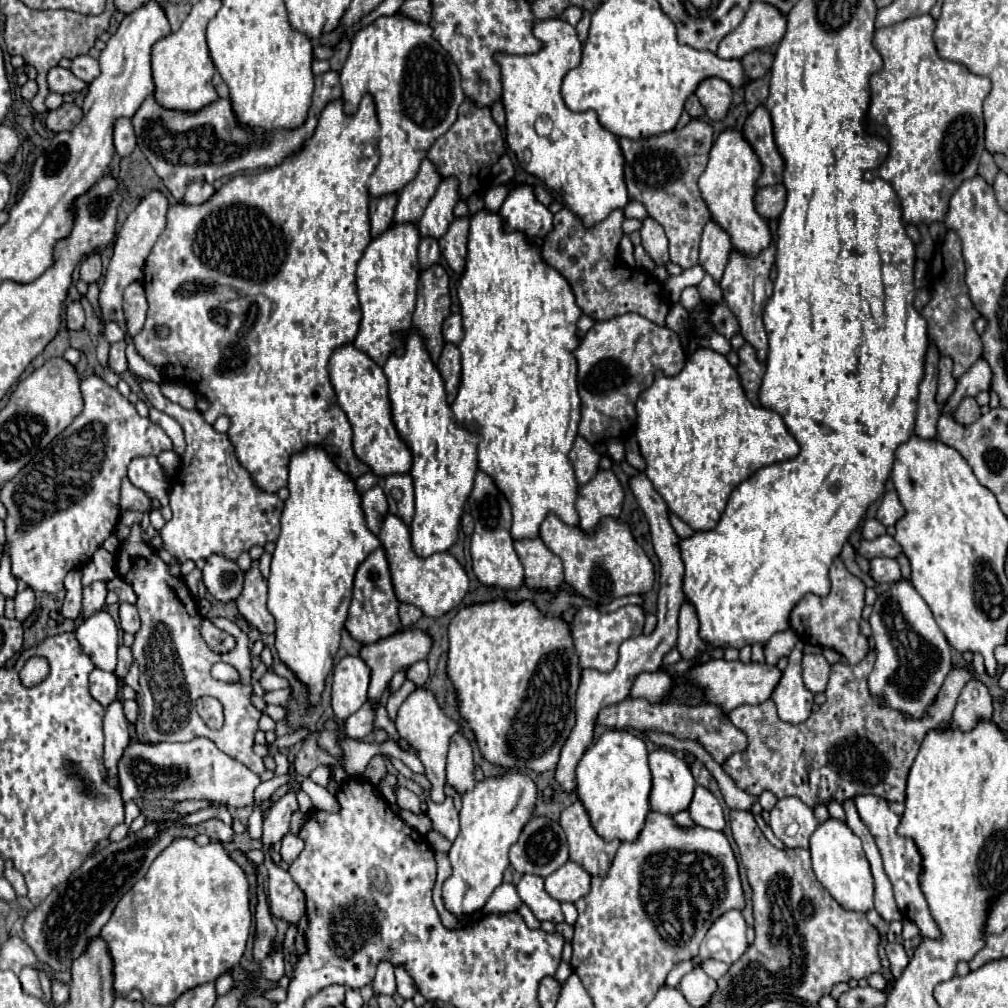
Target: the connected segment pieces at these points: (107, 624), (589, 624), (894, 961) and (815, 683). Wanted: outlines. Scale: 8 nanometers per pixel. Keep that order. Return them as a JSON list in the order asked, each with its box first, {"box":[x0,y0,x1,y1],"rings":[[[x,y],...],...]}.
[{"box":[74,611,118,671],"rings":[[[98,611],[90,619],[82,621],[74,631],[82,653],[102,671],[116,669],[116,649],[118,649],[118,627],[106,611]]]},{"box":[572,605,644,671],"rings":[[[626,605],[616,609],[614,613],[600,613],[598,609],[582,607],[572,623],[572,639],[574,649],[580,659],[582,669],[596,669],[596,671],[612,671],[618,661],[618,647],[624,639],[642,635],[644,627],[644,611],[638,605]]]},{"box":[886,943,908,979],"rings":[[[888,943],[886,945],[886,957],[890,961],[890,969],[892,969],[892,975],[894,979],[898,979],[904,971],[904,967],[908,965],[908,957],[906,957],[906,951],[900,943]]]},{"box":[802,655,830,693],"rings":[[[804,655],[802,677],[808,691],[824,693],[830,677],[830,663],[824,659],[824,655]]]}]

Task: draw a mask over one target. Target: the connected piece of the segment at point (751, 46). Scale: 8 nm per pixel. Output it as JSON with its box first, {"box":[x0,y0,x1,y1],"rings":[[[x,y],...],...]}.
{"box":[718,3,786,59],"rings":[[[752,3],[742,23],[718,45],[720,59],[742,59],[744,55],[778,43],[786,33],[786,17],[768,3]]]}

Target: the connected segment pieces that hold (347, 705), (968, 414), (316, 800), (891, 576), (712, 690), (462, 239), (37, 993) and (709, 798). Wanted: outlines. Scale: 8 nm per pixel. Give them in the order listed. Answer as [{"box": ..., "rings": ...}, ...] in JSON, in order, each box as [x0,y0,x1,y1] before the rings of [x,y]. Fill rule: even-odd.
[{"box":[332,657,370,719],"rings":[[[344,657],[334,667],[332,711],[338,719],[350,717],[368,699],[370,669],[360,657]]]},{"box":[954,397,980,425],"rings":[[[966,397],[954,413],[954,421],[960,425],[970,425],[980,417],[980,405],[974,397]]]},{"box":[300,775,340,811],"rings":[[[308,775],[302,779],[300,789],[312,799],[312,805],[314,805],[316,809],[324,809],[324,811],[338,811],[338,809],[340,809],[336,797],[334,797],[326,787],[314,783]]]},{"box":[868,557,902,583],"rings":[[[874,557],[870,561],[868,575],[876,583],[896,583],[902,577],[900,575],[900,565],[896,563],[896,559],[888,559],[888,557]]]},{"box":[690,659,782,713],"rings":[[[714,659],[704,665],[698,665],[690,669],[690,683],[696,683],[704,689],[704,695],[710,703],[720,705],[726,713],[740,705],[760,705],[770,699],[772,691],[776,689],[778,681],[782,677],[782,671],[778,667],[770,665],[760,665],[760,663],[740,663],[740,661],[724,661],[724,659]]]},{"box":[438,217,468,273],"rings":[[[468,217],[462,219],[454,219],[454,223],[450,225],[448,233],[438,241],[440,243],[440,251],[446,259],[446,263],[450,265],[450,269],[454,273],[462,273],[464,271],[464,257],[468,253],[466,243],[468,243]]]},{"box":[18,967,42,997],"rings":[[[24,967],[18,975],[20,983],[22,983],[22,989],[28,993],[28,995],[34,995],[34,997],[42,997],[42,987],[40,987],[40,979],[38,979],[38,971],[32,969],[32,967]]]},{"box":[688,785,726,831],"rings":[[[700,785],[696,787],[694,799],[692,799],[688,811],[690,811],[690,817],[696,821],[696,825],[700,825],[700,827],[722,831],[726,825],[718,799],[706,787],[700,787]]]}]

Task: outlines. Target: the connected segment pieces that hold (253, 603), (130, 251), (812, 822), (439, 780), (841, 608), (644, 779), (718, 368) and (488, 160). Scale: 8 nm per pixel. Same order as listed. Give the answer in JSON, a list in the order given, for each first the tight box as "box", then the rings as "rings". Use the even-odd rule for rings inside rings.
[{"box":[236,563,274,633],"rings":[[[252,563],[252,569],[246,573],[244,589],[236,599],[240,615],[250,621],[252,627],[262,633],[274,633],[274,617],[266,609],[266,579],[258,571],[258,563]]]},{"box":[98,191,168,323],"rings":[[[152,191],[148,197],[144,197],[138,207],[128,215],[128,219],[124,221],[118,239],[114,243],[114,255],[110,259],[110,265],[106,269],[106,277],[104,277],[104,285],[100,289],[100,297],[98,297],[98,307],[102,311],[102,321],[120,321],[124,323],[124,315],[122,315],[122,293],[124,289],[142,279],[144,275],[144,261],[152,249],[152,245],[156,243],[158,235],[164,231],[166,227],[166,209],[168,209],[168,201],[160,191]]]},{"box":[770,797,818,849],"rings":[[[784,797],[778,799],[776,807],[770,811],[770,827],[786,847],[806,849],[810,835],[818,827],[818,819],[814,817],[814,811],[808,805],[804,805],[798,797]],[[792,821],[796,821],[800,829],[796,835],[786,835],[786,827]]]},{"box":[394,689,458,803],"rings":[[[416,689],[414,693],[408,695],[408,699],[398,709],[398,717],[396,717],[394,723],[396,723],[398,735],[408,741],[408,745],[416,751],[418,759],[422,761],[422,765],[426,769],[426,777],[428,777],[428,781],[432,785],[430,799],[434,803],[442,803],[446,799],[446,795],[444,795],[444,785],[446,785],[446,753],[448,753],[450,737],[458,731],[458,723],[452,721],[450,717],[446,717],[440,711],[434,695],[430,691],[424,691],[424,689]]]},{"box":[790,557,868,665],"rings":[[[836,557],[830,567],[830,581],[832,581],[832,589],[826,597],[804,595],[800,599],[800,603],[792,609],[790,627],[804,643],[834,649],[840,655],[844,655],[848,659],[848,663],[856,665],[868,653],[868,639],[860,633],[860,627],[858,627],[860,617],[862,617],[862,609],[864,609],[866,585],[844,567],[840,557]]]},{"box":[576,731,652,841],"rings":[[[606,731],[592,749],[584,753],[576,767],[576,793],[586,807],[594,831],[604,841],[636,841],[650,811],[650,789],[652,775],[648,769],[646,743],[630,731]]]},{"box":[636,347,800,531],"rings":[[[704,347],[688,357],[684,369],[676,377],[666,379],[662,373],[658,373],[656,381],[644,393],[640,393],[636,413],[636,437],[640,453],[646,461],[644,473],[652,481],[654,489],[662,495],[668,509],[694,531],[710,531],[716,527],[730,493],[742,481],[762,467],[794,459],[800,451],[782,417],[773,410],[754,407],[740,385],[736,369],[724,355]]]},{"box":[428,101,504,201],"rings":[[[464,101],[458,109],[458,119],[450,127],[446,135],[442,135],[432,149],[428,151],[428,159],[434,163],[440,177],[456,177],[458,179],[458,195],[462,201],[466,201],[472,193],[476,193],[482,185],[480,171],[484,165],[494,165],[504,155],[504,139],[502,131],[494,123],[490,109],[482,107],[478,109],[472,101]]]}]

